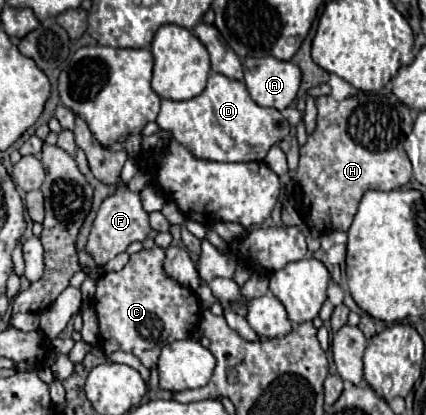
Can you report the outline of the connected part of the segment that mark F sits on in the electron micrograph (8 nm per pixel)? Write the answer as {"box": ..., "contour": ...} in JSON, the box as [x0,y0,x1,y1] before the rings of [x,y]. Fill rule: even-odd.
{"box":[88,184,150,266],"contour":[[[120,184],[112,196],[108,196],[102,206],[100,212],[94,220],[90,238],[88,238],[88,254],[96,260],[98,266],[104,266],[108,260],[112,260],[116,254],[126,252],[126,248],[132,242],[142,242],[146,240],[146,236],[150,234],[150,224],[148,224],[148,214],[142,210],[142,200],[136,192],[130,192],[124,184]]]}

